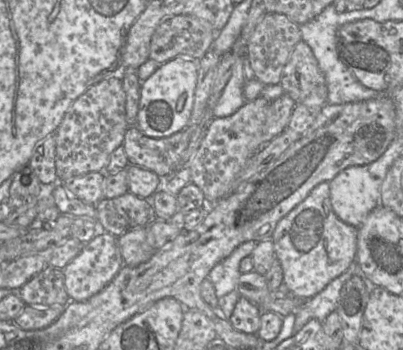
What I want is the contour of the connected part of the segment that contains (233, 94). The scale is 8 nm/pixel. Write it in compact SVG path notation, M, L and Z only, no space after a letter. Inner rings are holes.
M238 58L233 65L231 77L213 108L214 117L228 117L245 104L246 99L243 94L245 82L243 58Z

